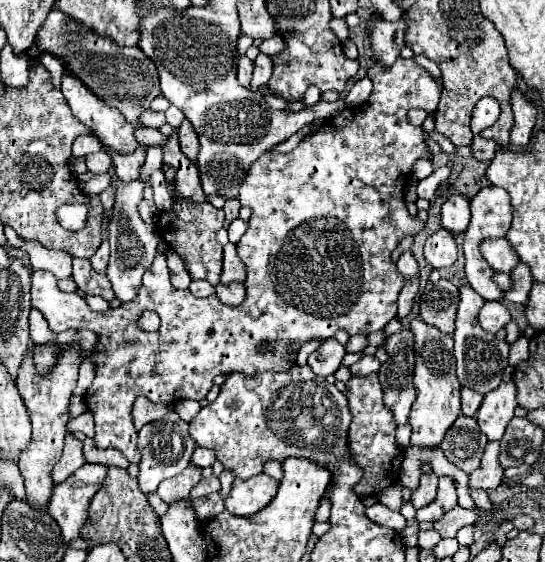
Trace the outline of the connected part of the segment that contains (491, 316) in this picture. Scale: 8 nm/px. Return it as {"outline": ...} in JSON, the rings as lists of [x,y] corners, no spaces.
{"outline":[[[486,301],[480,309],[480,327],[488,333],[498,333],[506,323],[510,323],[508,309],[498,301]]]}

